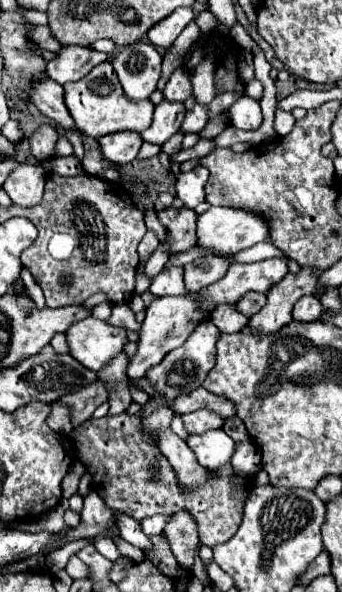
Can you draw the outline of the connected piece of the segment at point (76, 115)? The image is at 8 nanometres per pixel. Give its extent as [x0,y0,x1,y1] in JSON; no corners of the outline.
[64,61,154,139]

